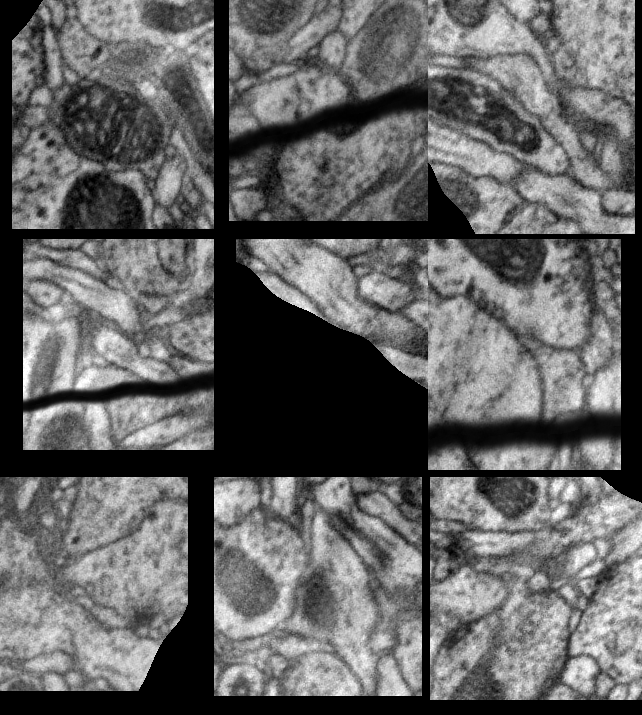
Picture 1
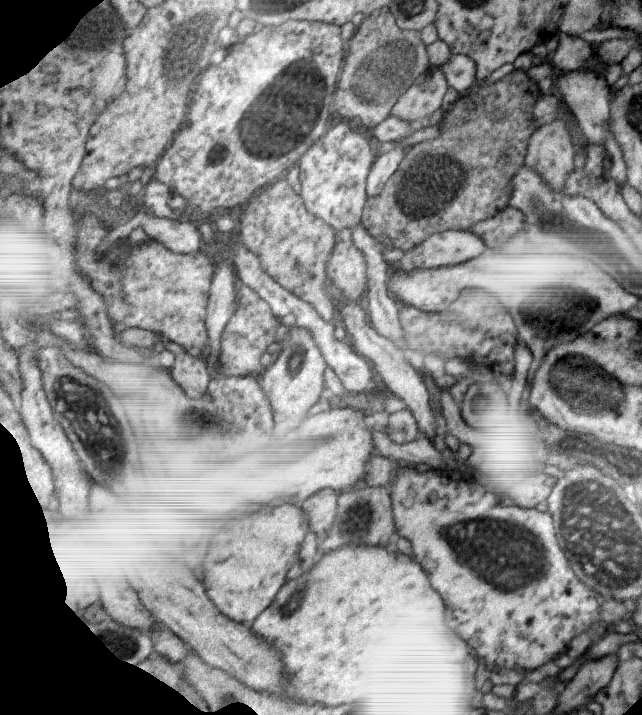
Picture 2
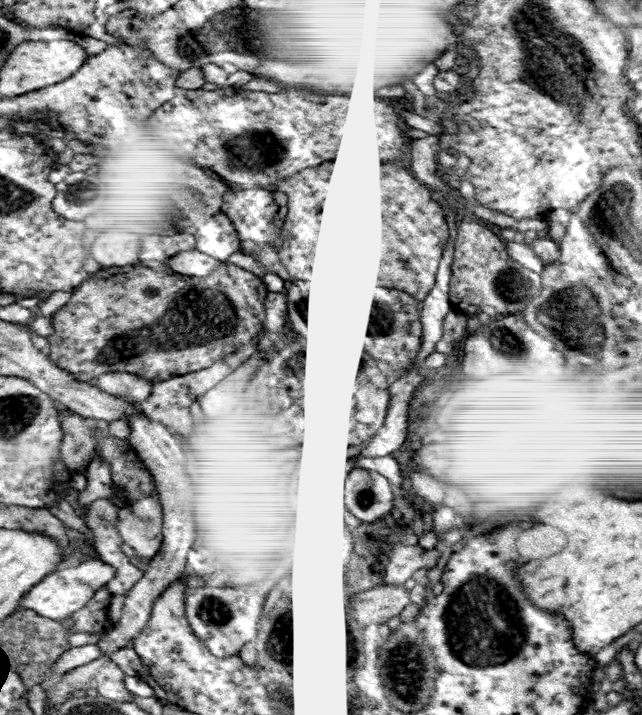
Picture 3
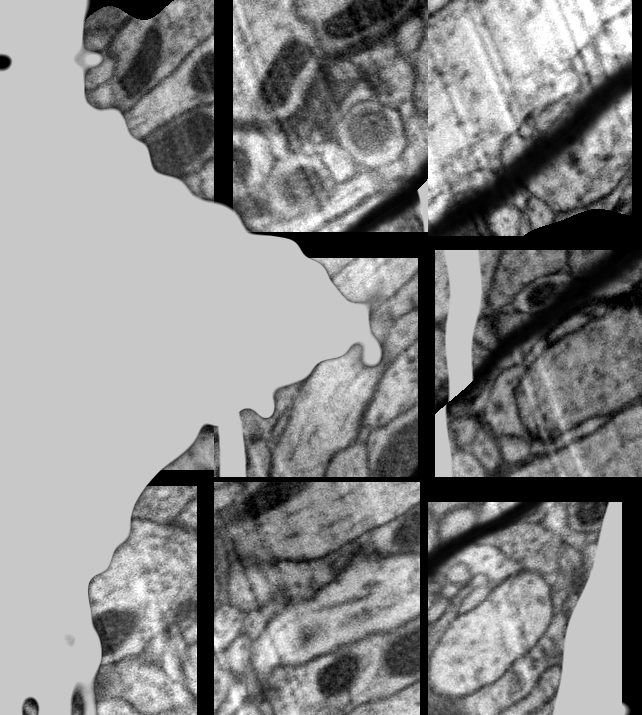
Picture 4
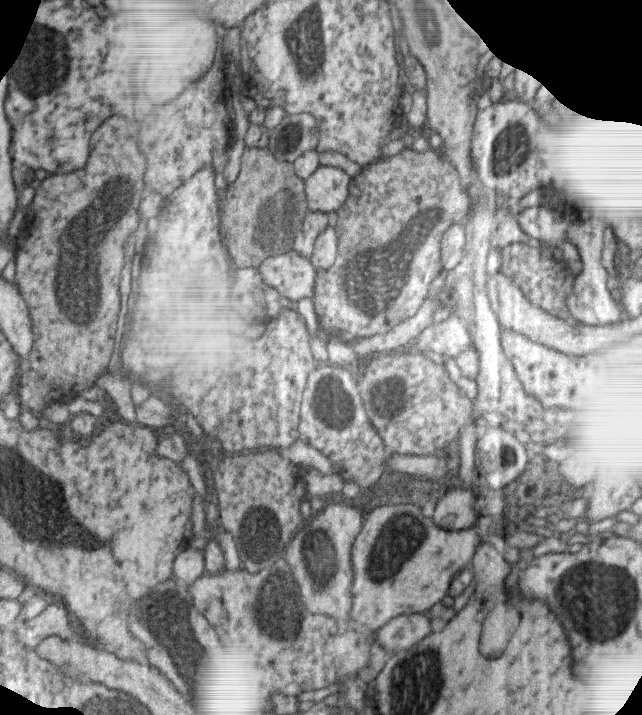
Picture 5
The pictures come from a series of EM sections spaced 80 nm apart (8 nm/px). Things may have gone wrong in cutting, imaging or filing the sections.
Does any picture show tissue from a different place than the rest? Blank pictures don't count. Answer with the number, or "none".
4

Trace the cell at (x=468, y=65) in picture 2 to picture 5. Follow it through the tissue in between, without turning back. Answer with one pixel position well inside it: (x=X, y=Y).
(x=327, y=188)

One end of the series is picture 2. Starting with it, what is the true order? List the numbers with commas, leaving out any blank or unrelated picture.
2, 1, 3, 5

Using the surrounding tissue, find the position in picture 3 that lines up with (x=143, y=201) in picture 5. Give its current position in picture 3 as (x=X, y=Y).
(x=182, y=75)

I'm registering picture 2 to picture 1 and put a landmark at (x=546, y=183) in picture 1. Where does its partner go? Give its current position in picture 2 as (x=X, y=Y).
(x=15, y=374)

